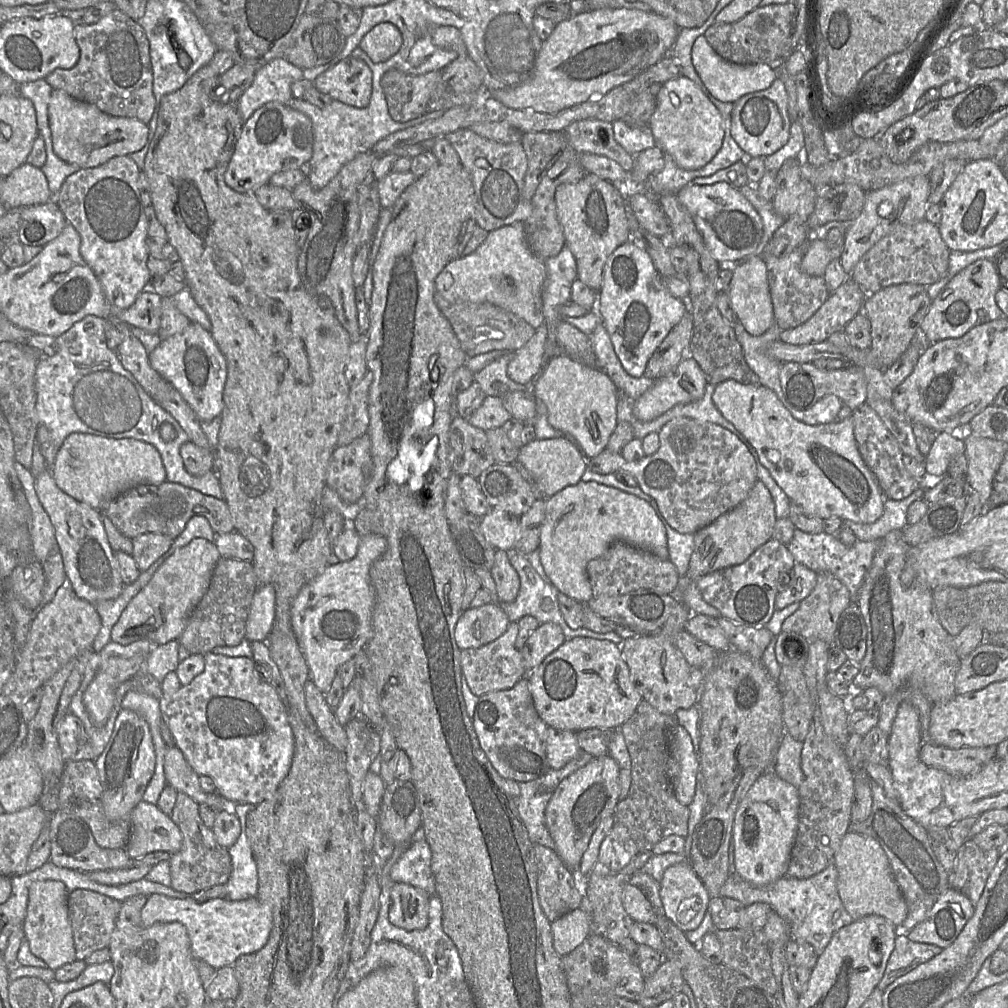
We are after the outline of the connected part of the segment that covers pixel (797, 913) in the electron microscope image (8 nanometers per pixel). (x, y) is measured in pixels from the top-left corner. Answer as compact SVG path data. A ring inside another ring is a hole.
M830 864L820 873L807 878L796 879L784 876L774 883L756 886L737 875L730 875L721 887L719 896L731 898L750 906L754 903L767 903L788 925L791 938L797 942L809 943L816 954L820 956L832 936L840 928L855 921L846 911L837 890L838 871L834 864Z

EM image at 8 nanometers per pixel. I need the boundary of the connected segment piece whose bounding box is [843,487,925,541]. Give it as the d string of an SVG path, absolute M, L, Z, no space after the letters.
M920 487L908 497L901 500L885 498L882 516L871 524L843 521L843 525L851 529L857 540L880 540L893 530L903 530L908 526L908 507L917 499L922 499L925 487Z

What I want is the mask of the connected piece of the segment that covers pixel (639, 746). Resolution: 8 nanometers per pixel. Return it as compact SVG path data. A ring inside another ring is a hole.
M643 700L632 717L620 727L631 757L631 786L627 798L617 803L614 819L615 823L628 829L639 852L651 851L658 842L671 835L688 836L689 809L676 799L671 786L669 734L677 724L675 715L662 714Z

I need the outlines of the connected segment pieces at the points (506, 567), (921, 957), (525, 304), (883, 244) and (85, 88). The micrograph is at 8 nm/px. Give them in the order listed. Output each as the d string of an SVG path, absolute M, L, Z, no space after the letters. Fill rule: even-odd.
M496 550L495 562L490 570L500 602L513 602L520 590L520 578L509 559L509 552Z
M896 934L894 950L876 988L883 991L897 978L929 961L941 951L942 948L936 945L913 942L903 934Z
M516 222L489 232L486 240L475 251L448 263L436 277L435 289L452 303L489 302L514 313L537 329L544 324L542 292L546 278L545 261L530 250L525 238L524 223Z
M923 219L914 224L896 228L881 238L862 256L850 277L867 294L903 283L928 286L946 276L950 252L941 237L938 225Z
M116 8L94 24L75 23L74 36L80 50L77 64L70 69L55 69L46 76L46 82L53 89L94 104L104 113L137 118L148 124L154 114L156 99L149 42L144 29Z

